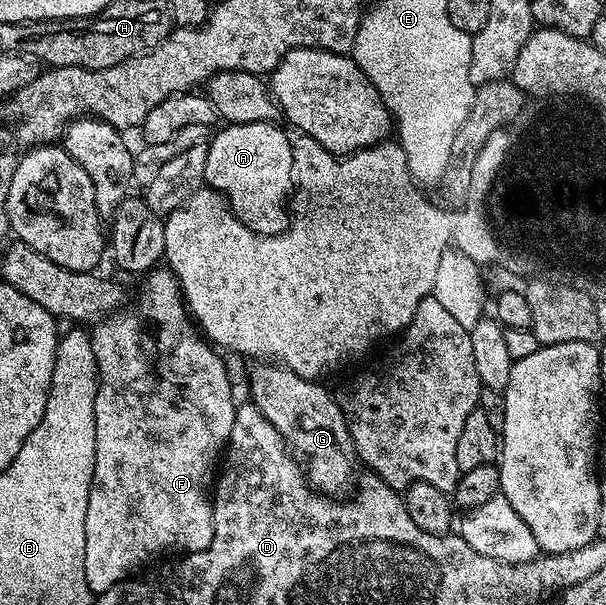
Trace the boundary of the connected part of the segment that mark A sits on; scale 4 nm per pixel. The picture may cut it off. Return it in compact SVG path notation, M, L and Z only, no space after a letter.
M249 121L239 125L227 124L211 136L206 150L208 159L204 163L205 184L222 194L230 204L234 218L244 227L256 231L265 237L275 237L283 233L290 225L292 216L288 208L288 198L292 193L292 141L281 129L281 124L272 121Z

